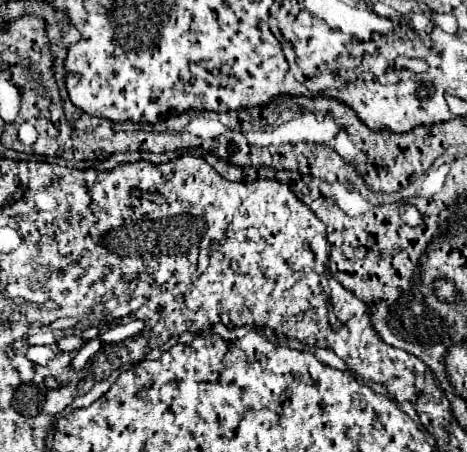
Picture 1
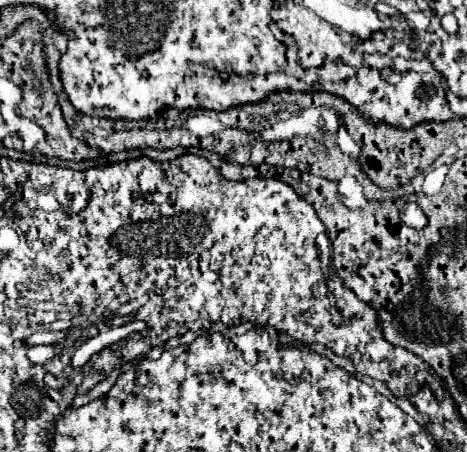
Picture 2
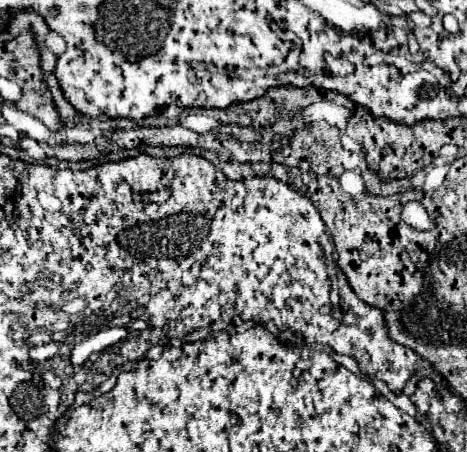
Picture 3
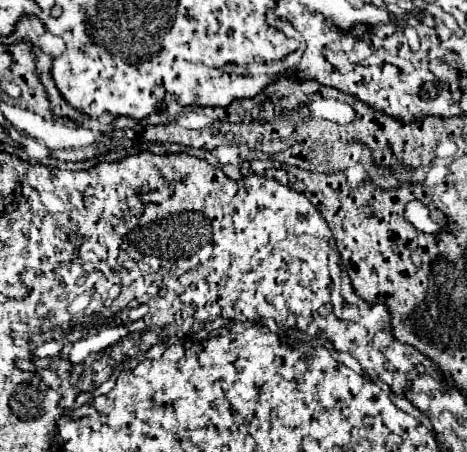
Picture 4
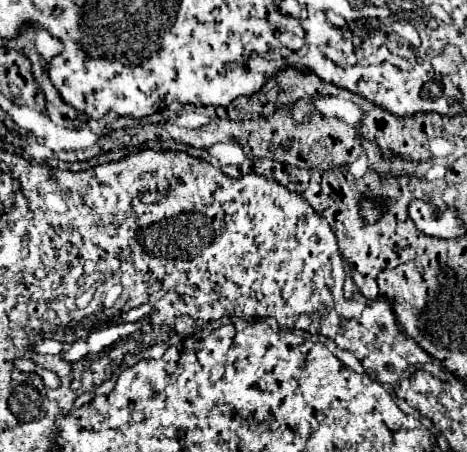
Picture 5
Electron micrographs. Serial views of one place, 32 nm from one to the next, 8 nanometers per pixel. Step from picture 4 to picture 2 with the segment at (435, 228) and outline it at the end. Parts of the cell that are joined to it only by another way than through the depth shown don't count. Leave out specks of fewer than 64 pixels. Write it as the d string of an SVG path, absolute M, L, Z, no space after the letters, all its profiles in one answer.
M408 202L408 204L402 206L400 218L402 218L404 224L408 224L408 226L412 226L412 228L416 228L416 230L428 226L428 218L426 218L426 214L424 214L422 208L420 208L418 204L414 204L414 202Z

